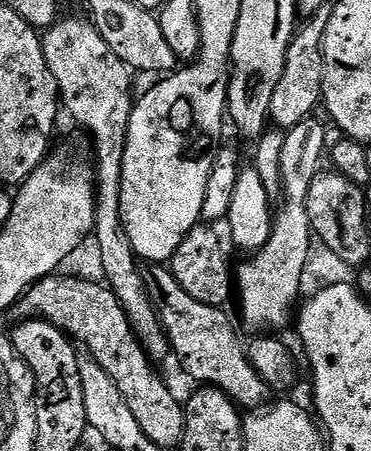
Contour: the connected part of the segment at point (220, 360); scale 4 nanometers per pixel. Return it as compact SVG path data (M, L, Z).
M157 268L153 275L148 275L147 282L151 287L151 297L153 304L157 308L157 317L161 320L163 333L167 339L171 350L177 353L177 358L181 361L181 366L197 381L197 384L204 384L209 388L216 388L223 393L228 394L238 407L257 406L253 408L261 408L266 405L265 392L267 386L261 381L255 368L249 361L249 355L246 347L237 339L237 334L233 331L233 326L229 323L229 318L224 313L224 309L208 306L207 304L197 303L180 287L170 271L165 268Z

